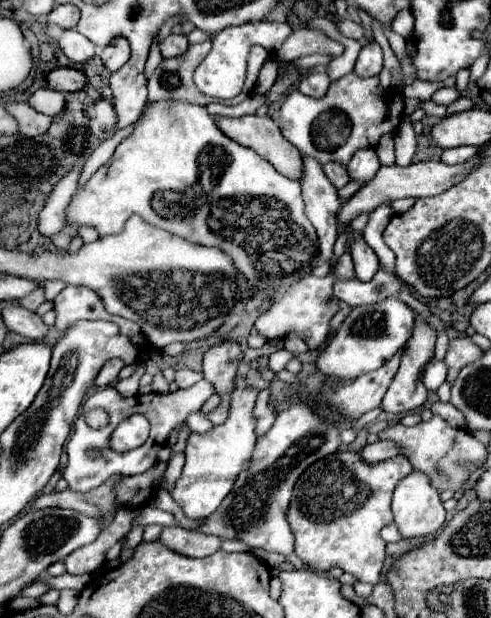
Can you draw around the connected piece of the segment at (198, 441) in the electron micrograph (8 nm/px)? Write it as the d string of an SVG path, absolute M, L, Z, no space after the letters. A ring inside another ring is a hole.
M239 386L233 392L233 404L229 410L229 420L221 426L215 426L207 434L191 434L187 440L187 460L183 466L181 476L177 478L171 496L181 506L187 518L197 520L213 514L221 500L231 492L233 480L237 478L237 472L241 472L241 464L249 460L255 444L255 418L253 418L253 406L257 400L259 390L257 388L243 388Z

